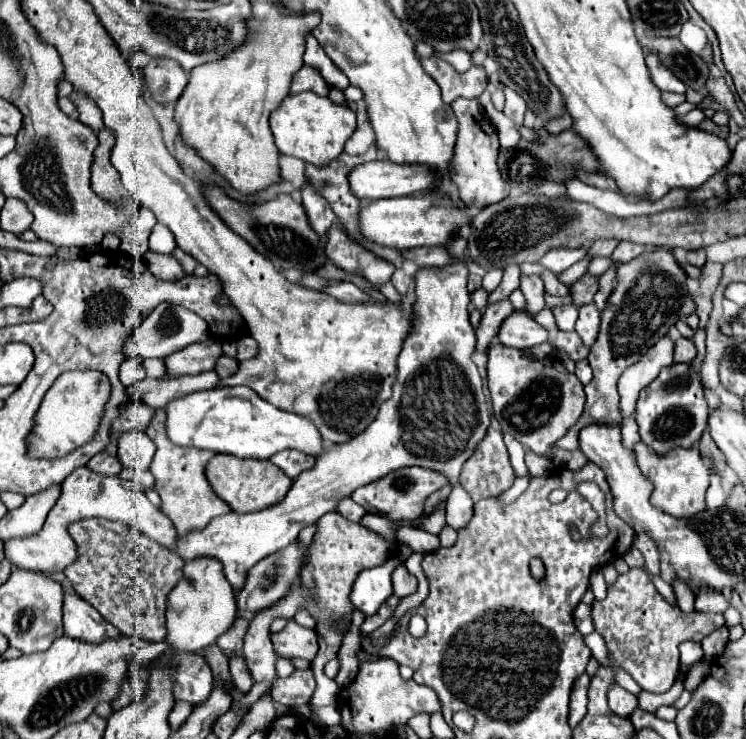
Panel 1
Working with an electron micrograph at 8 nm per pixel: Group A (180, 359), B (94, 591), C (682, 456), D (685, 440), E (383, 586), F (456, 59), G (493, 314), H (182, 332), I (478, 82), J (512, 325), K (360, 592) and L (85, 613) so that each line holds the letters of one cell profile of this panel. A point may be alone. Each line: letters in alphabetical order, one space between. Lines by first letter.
A
B
C
D
E K
F
G
H
I
J
L

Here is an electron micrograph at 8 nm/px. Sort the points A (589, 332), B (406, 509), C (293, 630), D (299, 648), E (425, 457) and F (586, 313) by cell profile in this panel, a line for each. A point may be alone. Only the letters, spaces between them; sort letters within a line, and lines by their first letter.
A F
B
C D
E

